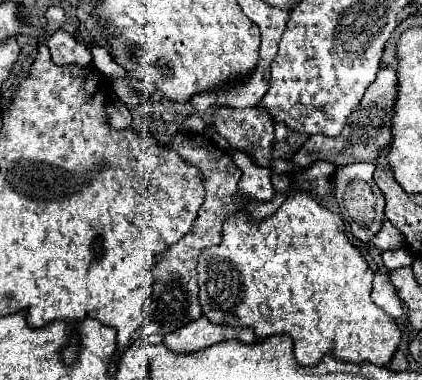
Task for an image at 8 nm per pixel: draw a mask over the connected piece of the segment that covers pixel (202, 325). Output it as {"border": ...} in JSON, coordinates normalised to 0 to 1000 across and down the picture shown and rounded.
{"border":[[[472,837],[448,847],[443,858],[405,874],[391,884],[391,911],[410,926],[467,926],[476,916],[505,911],[514,900],[538,900],[538,895],[571,895],[581,905],[609,900],[604,879],[595,863],[552,863],[552,858],[524,858],[505,853],[491,837]]]}

